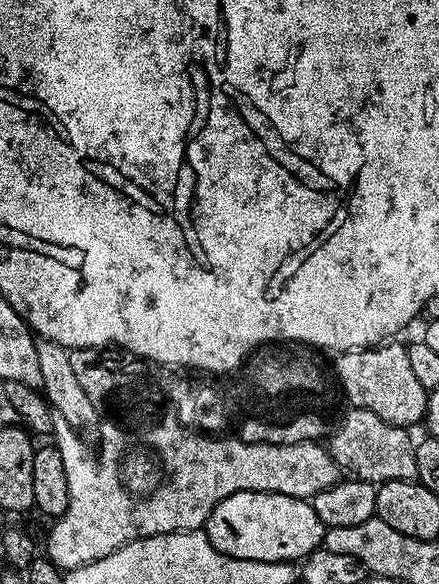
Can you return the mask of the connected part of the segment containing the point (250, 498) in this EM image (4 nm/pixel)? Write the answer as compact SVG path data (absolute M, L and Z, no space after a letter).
M241 491L221 499L217 507L209 515L205 526L209 543L217 551L234 557L236 561L285 561L288 563L302 562L314 549L323 543L325 526L317 519L317 511L313 511L310 500L302 497L290 497L280 493L254 493Z

